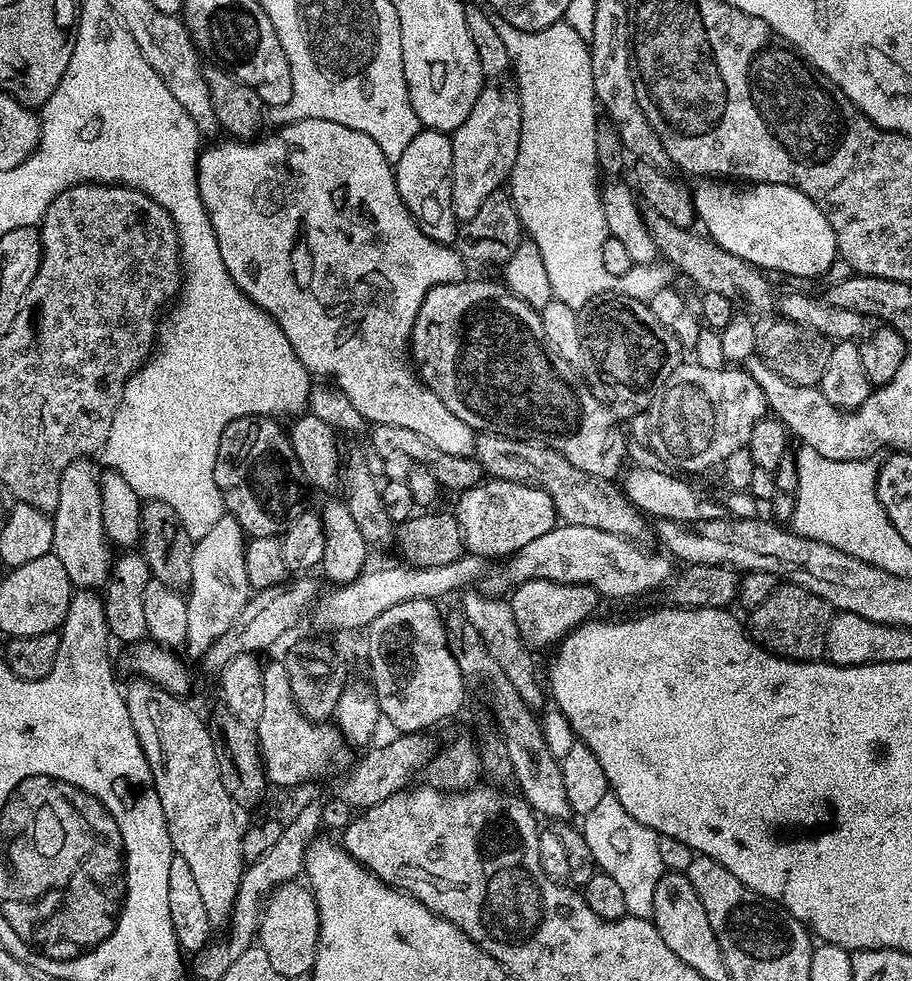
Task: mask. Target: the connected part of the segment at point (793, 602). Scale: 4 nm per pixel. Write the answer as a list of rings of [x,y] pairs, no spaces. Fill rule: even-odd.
[[[781,583],[762,602],[762,606],[751,609],[746,627],[756,643],[768,649],[776,656],[784,656],[788,660],[819,661],[825,655],[826,634],[832,621],[834,609],[818,594],[810,594],[797,584]]]

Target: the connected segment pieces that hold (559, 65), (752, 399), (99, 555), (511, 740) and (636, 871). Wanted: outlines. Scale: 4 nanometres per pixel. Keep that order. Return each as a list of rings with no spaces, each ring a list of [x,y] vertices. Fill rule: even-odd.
[[[489,11],[488,18],[494,30],[498,30],[498,34],[502,37],[502,42],[506,42],[506,50],[512,59],[511,71],[516,72],[516,84],[514,83],[515,91],[520,98],[520,113],[522,114],[522,134],[518,142],[518,158],[512,167],[512,175],[510,177],[510,195],[516,213],[520,219],[520,225],[523,226],[527,239],[532,240],[538,246],[538,254],[542,254],[542,266],[546,266],[546,274],[550,277],[550,286],[555,299],[566,302],[566,306],[574,309],[581,309],[588,304],[596,296],[605,294],[626,296],[634,298],[636,301],[647,303],[650,298],[659,290],[671,287],[672,274],[674,275],[673,267],[664,260],[658,260],[653,264],[635,264],[624,275],[609,274],[606,271],[606,265],[602,262],[602,242],[606,242],[608,235],[608,227],[606,226],[606,214],[602,210],[602,202],[600,201],[601,189],[596,188],[596,176],[598,177],[598,169],[596,166],[596,151],[594,150],[594,134],[596,133],[596,121],[598,119],[598,103],[594,90],[594,79],[591,77],[591,54],[589,45],[586,43],[585,37],[582,37],[574,30],[573,26],[565,22],[551,24],[537,32],[527,32],[526,30],[518,30],[514,26],[510,26],[510,22],[506,22],[506,18],[502,18],[497,12]]]
[[[681,362],[651,409],[647,447],[652,448],[661,465],[677,473],[704,472],[715,464],[723,465],[734,450],[745,447],[756,423],[769,412],[762,386],[743,367],[707,369],[695,362]]]
[[[88,458],[75,460],[70,462],[70,466],[66,466],[66,470],[62,470],[58,486],[58,506],[50,516],[53,524],[52,552],[62,562],[72,585],[80,590],[103,589],[113,561],[113,557],[108,556],[109,545],[102,526],[100,477],[98,468],[92,462]]]
[[[463,611],[447,613],[444,616],[444,627],[448,630],[448,645],[465,681],[472,683],[473,680],[484,687],[484,696],[488,699],[486,708],[495,716],[496,725],[504,736],[510,762],[513,763],[514,784],[519,795],[523,796],[533,812],[541,817],[549,816],[550,819],[556,820],[555,822],[571,821],[574,813],[570,802],[566,802],[566,782],[562,782],[560,760],[553,757],[551,750],[547,748],[537,713],[527,708],[526,703],[518,696],[518,691],[514,690],[513,683],[502,674],[501,667],[494,662],[493,655],[487,650],[486,642],[482,642],[482,634],[474,630]]]
[[[611,794],[604,796],[602,802],[598,802],[598,806],[583,817],[582,831],[586,846],[590,846],[590,854],[594,854],[597,869],[610,874],[610,878],[618,882],[628,915],[649,919],[654,910],[654,890],[658,890],[658,878],[662,878],[666,871],[662,854],[658,854],[658,833],[650,826],[642,826],[638,818],[630,818],[622,802]]]

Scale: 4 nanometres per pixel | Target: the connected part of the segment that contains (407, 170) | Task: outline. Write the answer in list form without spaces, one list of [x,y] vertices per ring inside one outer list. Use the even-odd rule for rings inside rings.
[[[424,128],[413,140],[410,146],[402,154],[402,158],[394,161],[396,185],[398,194],[410,210],[410,214],[416,220],[416,225],[430,238],[434,238],[440,244],[452,244],[458,236],[458,221],[454,214],[454,206],[450,202],[450,174],[452,173],[452,137],[449,133],[439,132],[433,128]]]

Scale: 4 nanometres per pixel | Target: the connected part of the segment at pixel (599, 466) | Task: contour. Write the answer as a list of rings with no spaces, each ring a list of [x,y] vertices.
[[[465,278],[458,282],[434,286],[434,290],[430,290],[430,294],[426,294],[426,298],[422,298],[422,306],[418,306],[418,318],[414,318],[410,341],[410,359],[422,383],[434,394],[438,394],[438,398],[442,398],[442,406],[446,406],[446,410],[458,414],[458,418],[462,418],[462,422],[466,422],[466,426],[470,426],[477,433],[493,432],[503,436],[517,436],[520,440],[535,440],[547,448],[554,449],[558,454],[562,454],[566,458],[566,462],[570,462],[570,466],[578,466],[578,470],[586,470],[586,474],[594,474],[594,478],[615,481],[625,471],[624,459],[628,456],[629,441],[623,431],[620,433],[621,425],[616,417],[594,395],[591,388],[578,375],[577,369],[567,360],[560,358],[550,346],[550,342],[546,342],[539,311],[531,308],[526,302],[522,302],[522,298],[518,298],[508,291],[503,283],[497,282],[495,284],[492,280]]]

